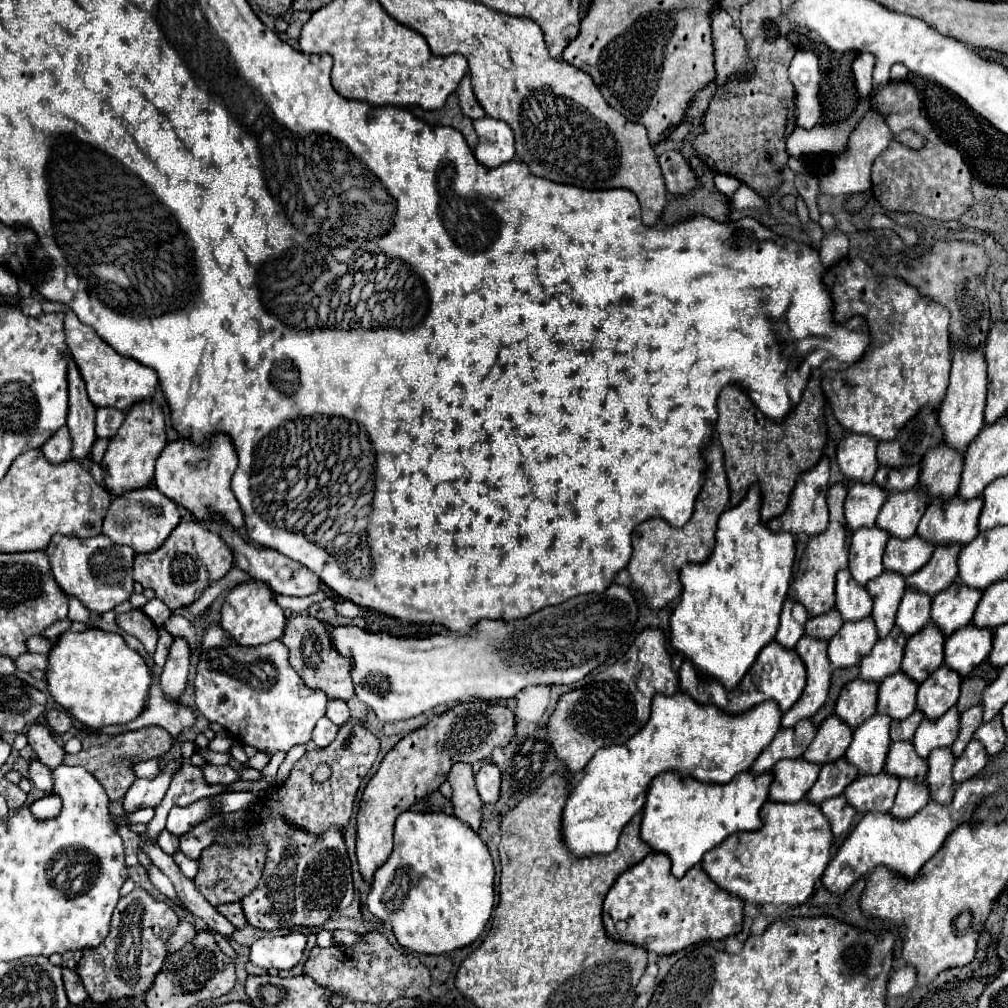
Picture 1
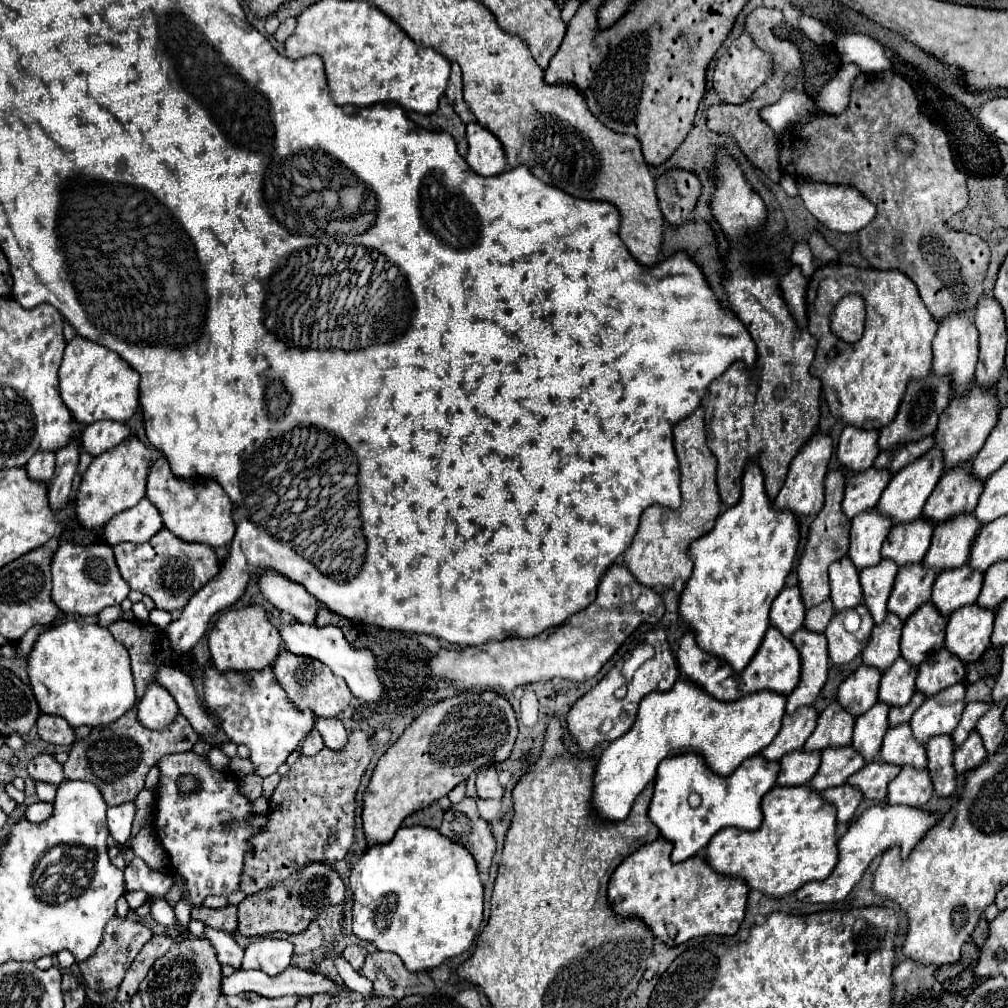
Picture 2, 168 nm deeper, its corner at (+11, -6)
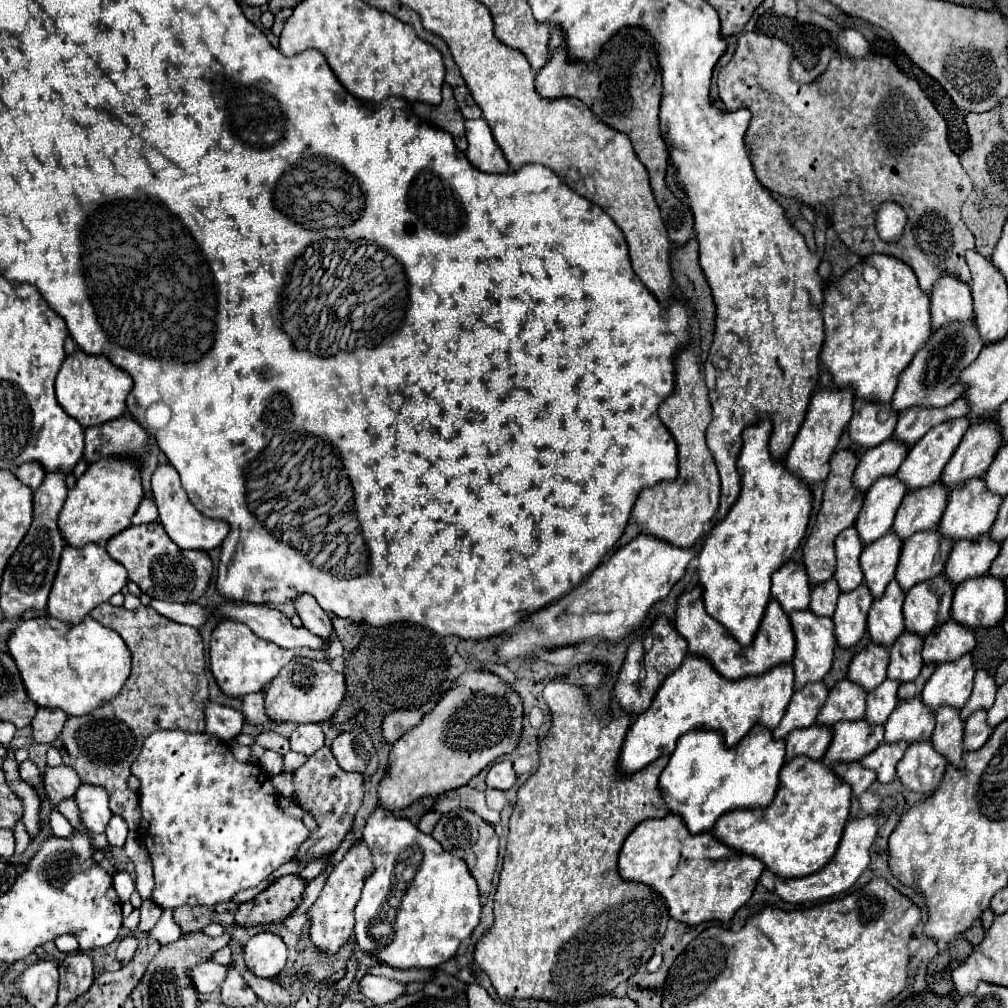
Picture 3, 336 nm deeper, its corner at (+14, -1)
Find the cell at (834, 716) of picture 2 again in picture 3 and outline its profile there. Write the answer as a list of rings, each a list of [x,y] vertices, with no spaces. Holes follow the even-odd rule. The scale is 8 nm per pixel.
[[[849,678],[839,680],[829,692],[829,698],[817,716],[817,724],[833,726],[839,720],[861,720],[865,716],[865,696],[867,692]]]

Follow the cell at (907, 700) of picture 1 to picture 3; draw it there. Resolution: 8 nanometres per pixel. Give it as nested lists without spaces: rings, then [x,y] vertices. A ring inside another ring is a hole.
[[[905,630],[891,646],[887,678],[899,682],[915,680],[919,676],[919,670],[923,668],[921,646],[923,646],[923,638]]]

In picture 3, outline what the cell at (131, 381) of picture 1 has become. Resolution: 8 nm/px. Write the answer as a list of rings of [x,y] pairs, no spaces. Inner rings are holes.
[[[75,350],[75,354],[65,358],[57,374],[55,392],[61,408],[83,428],[89,428],[125,414],[125,398],[131,392],[131,376],[113,366],[105,356],[91,356],[83,350]]]

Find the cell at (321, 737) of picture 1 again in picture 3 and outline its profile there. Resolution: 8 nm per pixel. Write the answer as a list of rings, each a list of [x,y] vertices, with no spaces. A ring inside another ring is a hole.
[[[299,724],[289,736],[289,744],[293,752],[301,752],[307,756],[315,754],[315,750],[323,746],[321,724]]]

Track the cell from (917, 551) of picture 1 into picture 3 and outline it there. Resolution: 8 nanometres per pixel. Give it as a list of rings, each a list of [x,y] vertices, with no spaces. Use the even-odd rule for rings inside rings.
[[[933,482],[929,490],[917,490],[917,494],[905,494],[895,522],[893,532],[899,538],[909,538],[919,530],[933,530],[945,512],[945,490],[941,490],[941,482]]]

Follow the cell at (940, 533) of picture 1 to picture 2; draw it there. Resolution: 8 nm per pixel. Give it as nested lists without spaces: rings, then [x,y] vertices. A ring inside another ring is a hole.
[[[966,467],[946,471],[932,495],[928,497],[922,519],[938,525],[956,519],[958,515],[970,515],[976,509],[978,497],[982,493],[982,483],[972,479]]]

